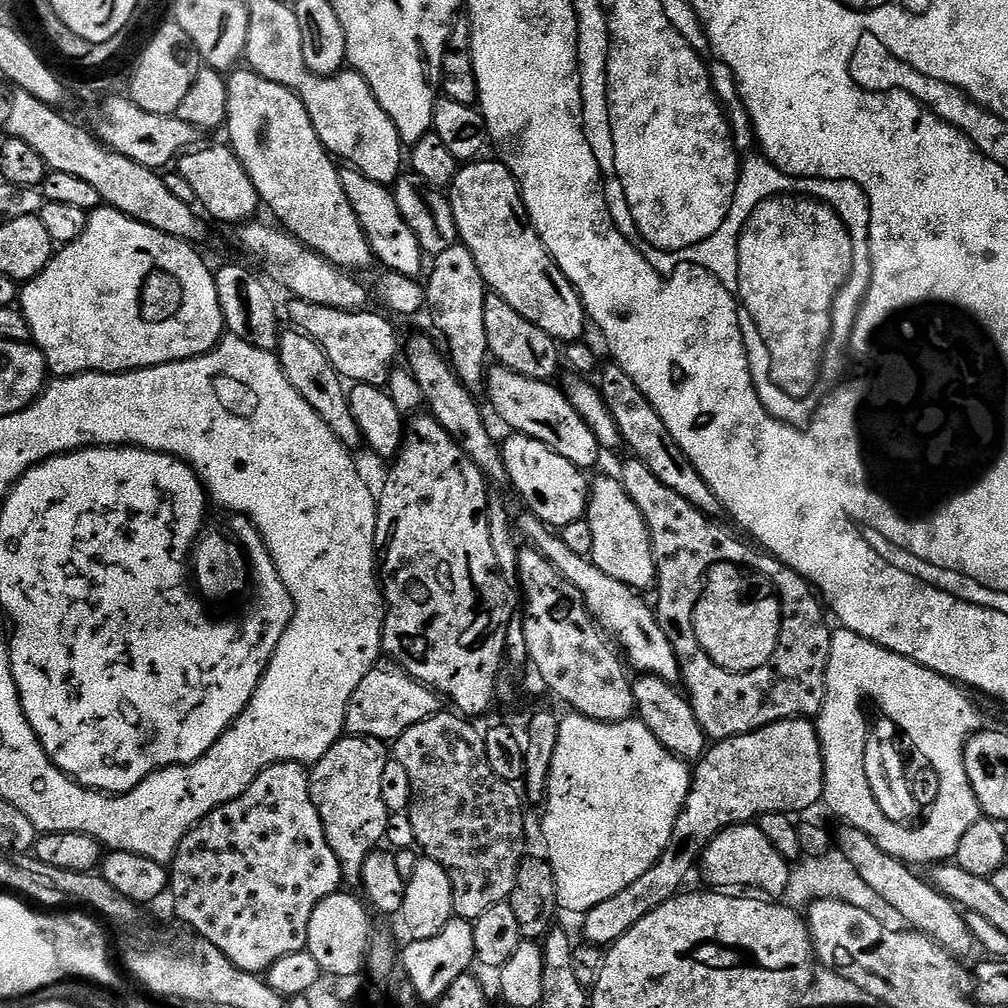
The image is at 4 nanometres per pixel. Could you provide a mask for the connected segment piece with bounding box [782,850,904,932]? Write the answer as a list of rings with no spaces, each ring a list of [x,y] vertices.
[[[839,851],[827,852],[821,858],[803,857],[791,867],[790,879],[786,884],[782,902],[790,909],[801,911],[816,900],[836,900],[857,906],[858,910],[870,914],[880,925],[895,932],[903,932],[902,914],[894,906],[886,906],[886,902],[858,877],[850,862],[847,862]]]

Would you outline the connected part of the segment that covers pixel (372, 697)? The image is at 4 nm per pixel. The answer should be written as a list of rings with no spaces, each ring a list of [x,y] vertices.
[[[384,658],[374,665],[366,678],[362,678],[362,682],[358,682],[358,690],[354,690],[350,697],[350,706],[346,706],[344,730],[350,736],[395,742],[410,730],[410,726],[418,726],[418,722],[437,716],[442,711],[440,703],[440,693],[409,676],[408,671],[395,660]]]

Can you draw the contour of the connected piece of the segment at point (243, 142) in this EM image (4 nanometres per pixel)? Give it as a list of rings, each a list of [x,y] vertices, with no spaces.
[[[251,70],[238,71],[233,71],[227,77],[227,143],[238,162],[242,162],[246,174],[250,174],[250,182],[254,182],[254,190],[258,190],[261,205],[265,209],[269,208],[280,219],[277,220],[279,227],[306,245],[310,251],[318,253],[338,268],[353,274],[363,273],[363,268],[374,264],[372,247],[354,214],[354,206],[350,206],[350,198],[346,198],[346,190],[342,190],[337,161],[318,138],[306,106],[286,86],[278,86],[278,82],[270,82]]]

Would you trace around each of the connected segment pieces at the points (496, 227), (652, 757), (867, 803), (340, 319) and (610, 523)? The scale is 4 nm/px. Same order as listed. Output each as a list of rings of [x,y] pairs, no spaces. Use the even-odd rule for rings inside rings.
[[[480,158],[475,162],[465,163],[457,171],[447,193],[459,243],[467,247],[473,255],[485,285],[510,306],[514,306],[514,310],[518,310],[522,318],[534,322],[534,326],[538,326],[557,342],[579,341],[583,337],[580,335],[584,332],[584,324],[586,325],[586,313],[576,287],[568,281],[566,274],[562,274],[562,270],[540,240],[540,235],[534,230],[524,201],[520,198],[520,186],[508,167],[500,163],[499,159],[488,159]]]
[[[579,714],[565,715],[558,730],[554,762],[550,762],[548,795],[542,805],[544,821],[540,824],[548,847],[546,859],[554,870],[557,905],[568,911],[565,913],[583,914],[642,878],[666,850],[691,785],[689,765],[666,750],[640,719],[607,724]]]
[[[840,626],[833,631],[830,642],[830,658],[826,670],[826,698],[822,702],[822,710],[815,717],[816,732],[820,735],[820,749],[824,755],[824,798],[823,803],[849,828],[862,830],[862,834],[870,834],[874,842],[886,854],[898,858],[903,864],[935,866],[951,861],[958,850],[958,842],[962,842],[962,834],[974,826],[974,822],[982,819],[980,803],[974,794],[974,786],[970,786],[970,778],[966,778],[964,765],[964,743],[975,732],[981,731],[980,712],[976,704],[955,680],[948,680],[934,670],[922,666],[905,656],[894,654],[858,634],[854,630]],[[864,700],[873,700],[881,709],[883,716],[890,718],[901,733],[908,735],[908,740],[916,744],[920,752],[928,759],[930,767],[936,771],[936,780],[940,783],[940,793],[936,796],[936,805],[925,824],[915,826],[896,824],[886,814],[882,814],[882,806],[874,798],[874,790],[870,790],[868,767],[866,766],[866,742],[868,741],[869,717],[864,717]]]
[[[289,299],[288,316],[295,327],[314,338],[318,346],[330,358],[334,370],[345,381],[362,384],[384,386],[388,383],[388,375],[397,367],[396,355],[402,352],[402,336],[387,320],[387,315],[379,316],[373,310],[357,310],[347,312],[330,306],[318,306],[305,300]]]
[[[615,475],[600,476],[591,481],[586,518],[594,538],[594,550],[590,557],[592,564],[598,566],[602,574],[610,574],[610,578],[622,582],[628,588],[651,589],[658,580],[652,539],[638,506],[634,506],[630,494],[626,494]]]

